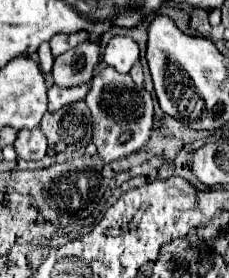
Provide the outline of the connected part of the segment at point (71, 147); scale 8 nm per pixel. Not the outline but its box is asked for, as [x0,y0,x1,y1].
[40,100,92,152]

